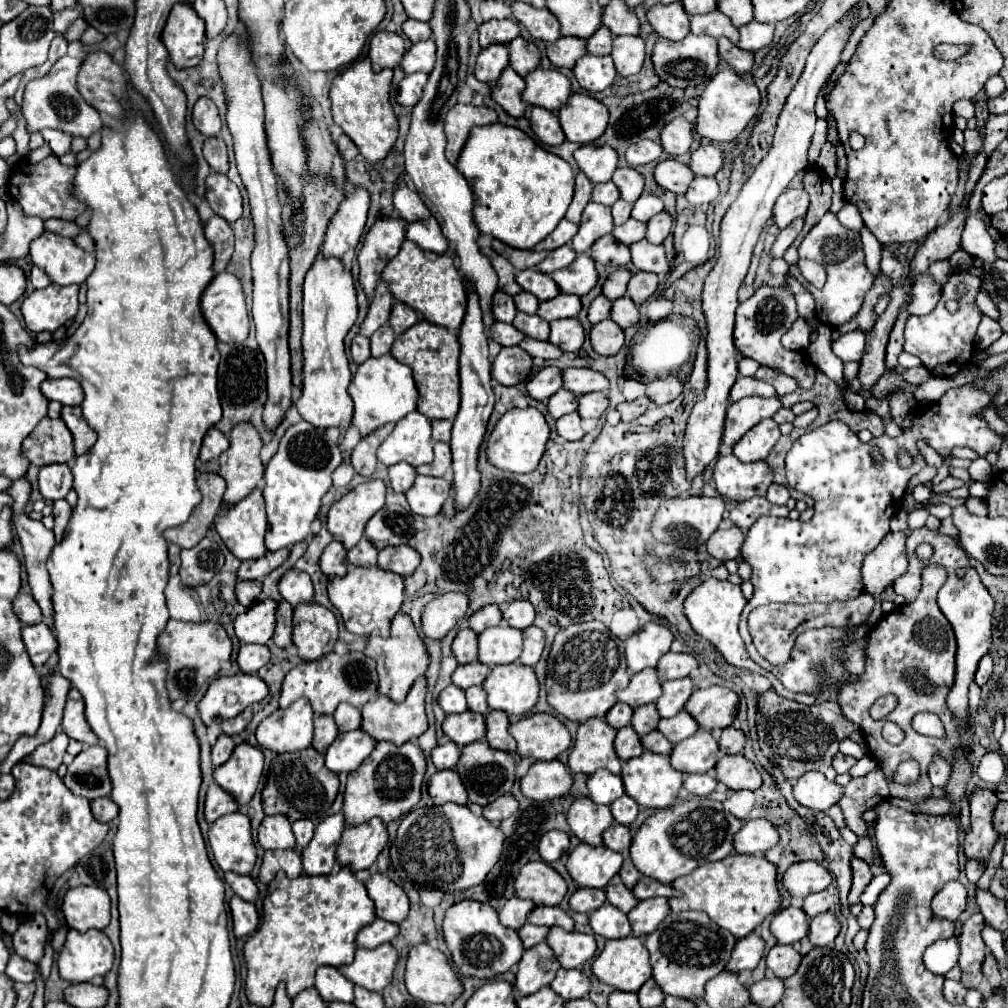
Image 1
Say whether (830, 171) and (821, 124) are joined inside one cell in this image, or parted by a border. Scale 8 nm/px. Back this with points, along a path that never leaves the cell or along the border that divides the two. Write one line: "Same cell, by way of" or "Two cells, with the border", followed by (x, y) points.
Two cells, with the border (814, 164), (818, 161), (822, 148), (826, 144), (826, 140), (828, 140), (827, 120)

